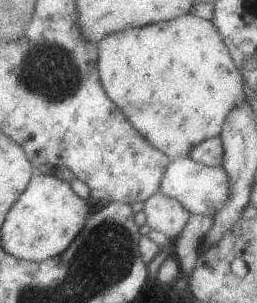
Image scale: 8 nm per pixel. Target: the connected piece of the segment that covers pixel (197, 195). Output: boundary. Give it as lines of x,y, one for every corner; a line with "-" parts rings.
186,157
169,161
166,169
164,169
164,175
160,179
158,193
174,199
190,214
199,214
212,218
212,215
218,209
222,209
224,203
226,203
228,193
230,193
230,185
228,185
228,175
221,166
204,166

